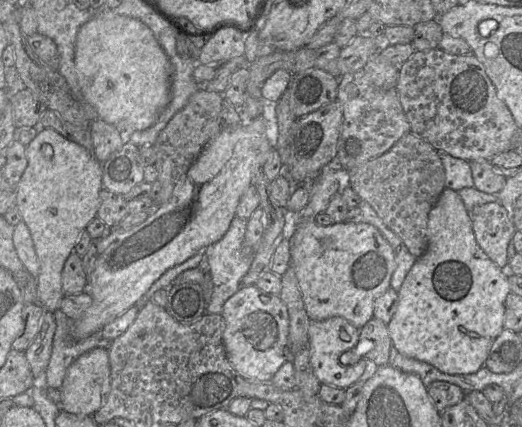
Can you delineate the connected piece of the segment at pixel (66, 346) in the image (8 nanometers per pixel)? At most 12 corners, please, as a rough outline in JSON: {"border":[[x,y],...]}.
{"border":[[54,313],[56,330],[46,387],[60,389],[70,365],[94,348],[109,350],[100,335],[71,336],[73,321]]}

